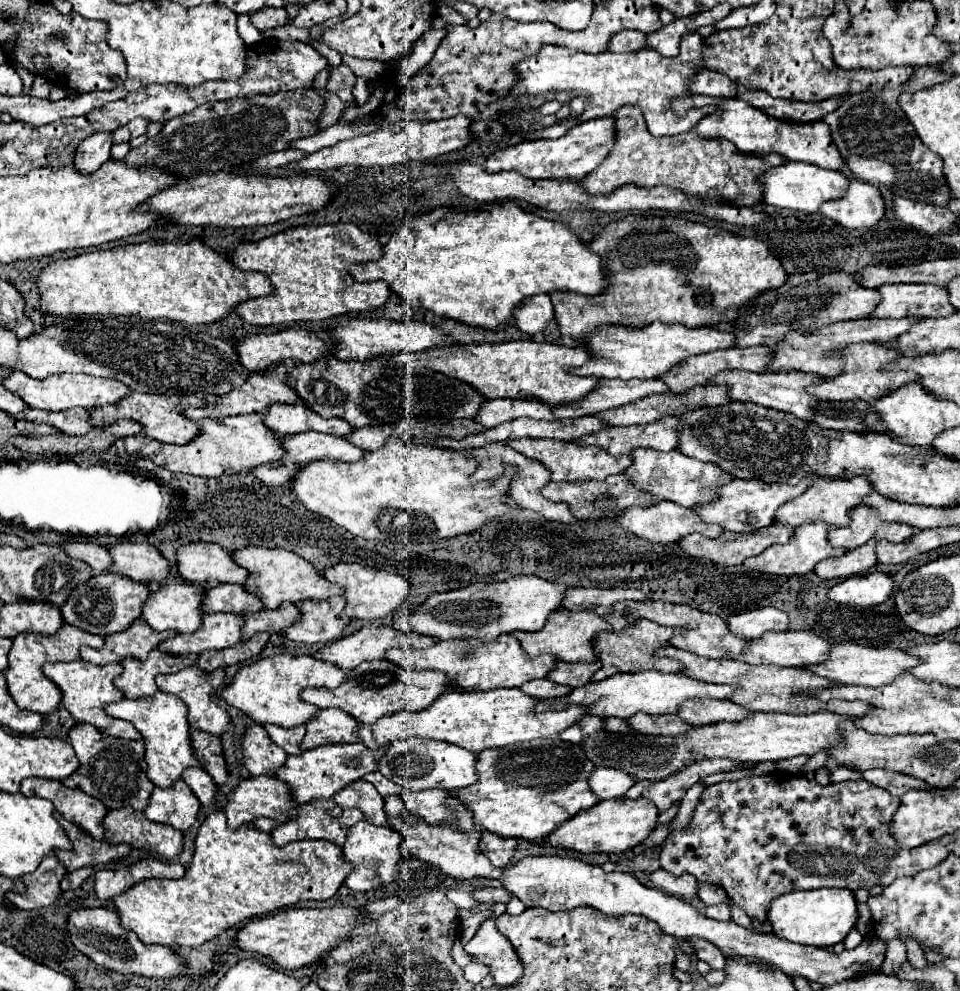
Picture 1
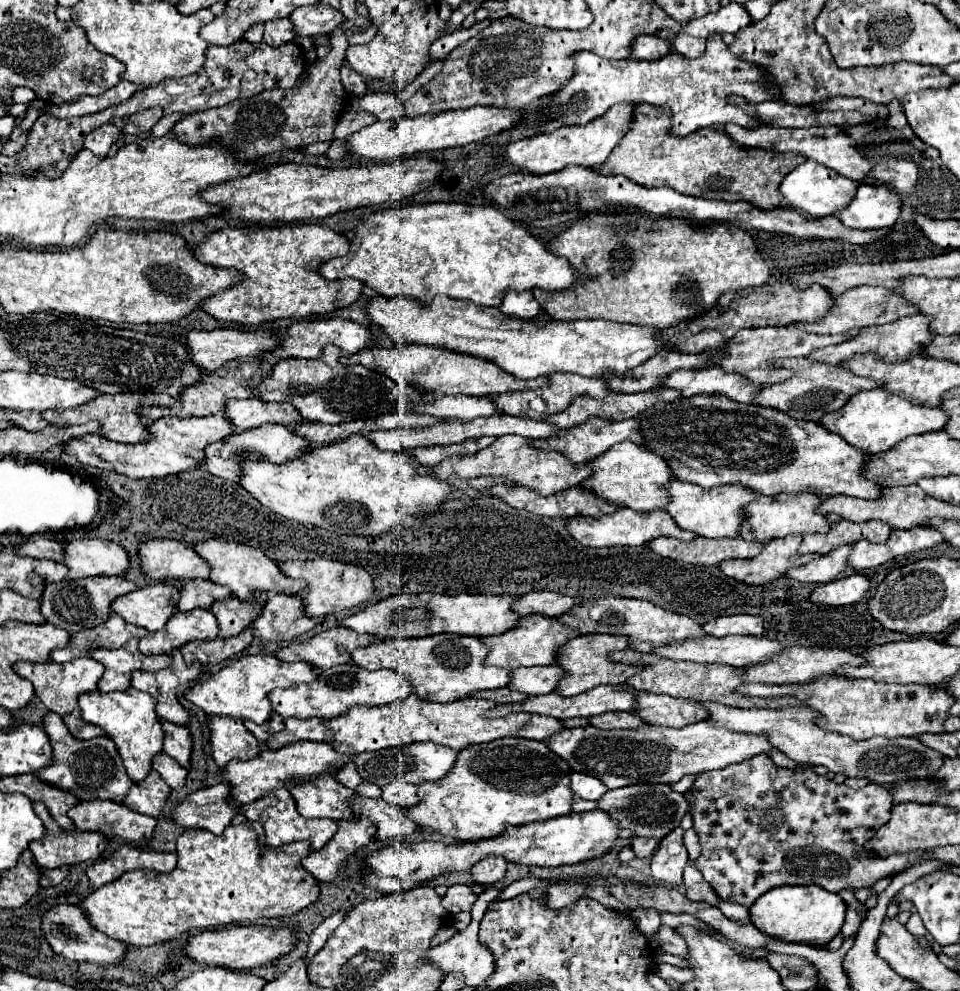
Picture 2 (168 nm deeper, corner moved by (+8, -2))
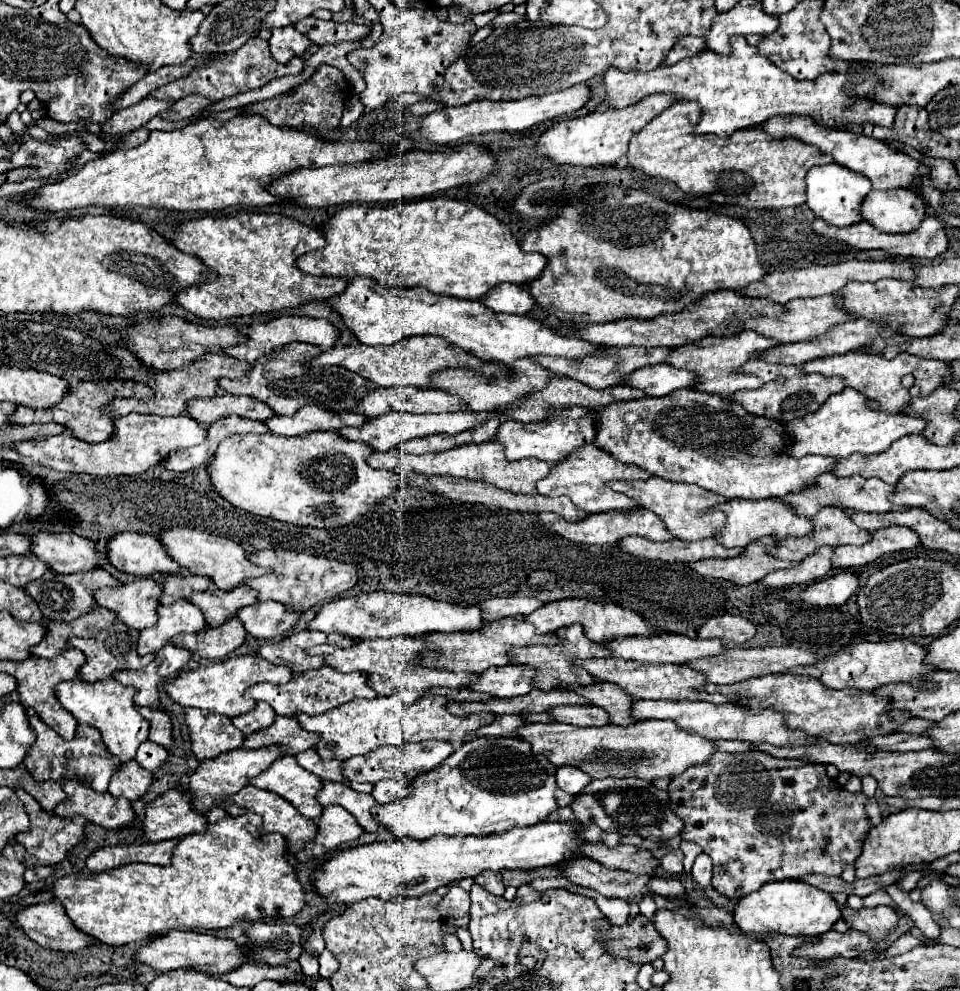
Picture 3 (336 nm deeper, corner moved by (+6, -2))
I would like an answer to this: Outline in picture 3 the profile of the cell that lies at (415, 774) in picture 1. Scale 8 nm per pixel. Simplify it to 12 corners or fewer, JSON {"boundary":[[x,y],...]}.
{"boundary":[[447,741],[379,747],[343,761],[349,781],[413,781],[453,751]]}

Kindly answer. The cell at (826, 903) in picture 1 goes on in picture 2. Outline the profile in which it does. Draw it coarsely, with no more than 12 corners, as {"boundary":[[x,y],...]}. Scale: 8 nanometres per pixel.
{"boundary":[[781,885],[749,907],[759,931],[827,945],[845,901],[817,885]]}

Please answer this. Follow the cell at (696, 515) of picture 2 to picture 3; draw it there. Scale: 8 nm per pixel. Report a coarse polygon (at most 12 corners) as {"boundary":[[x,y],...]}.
{"boundary":[[667,479],[613,481],[683,541],[725,527],[724,498]]}

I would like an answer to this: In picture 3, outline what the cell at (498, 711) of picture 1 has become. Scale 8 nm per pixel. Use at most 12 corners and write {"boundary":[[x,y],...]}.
{"boundary":[[357,699],[317,717],[323,759],[427,739],[465,743],[491,713],[457,717],[451,701]]}

